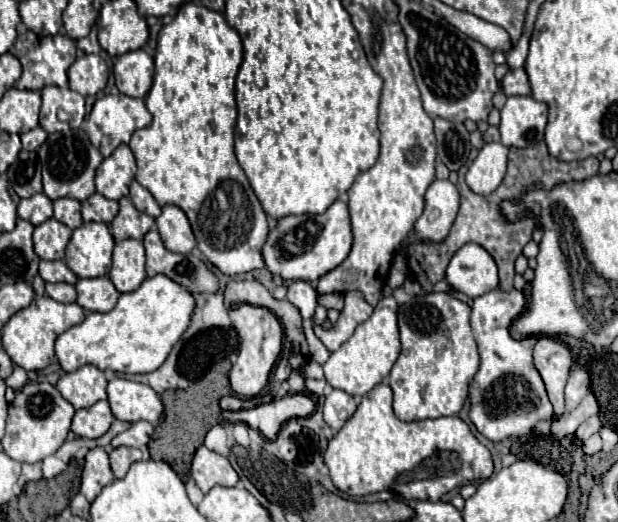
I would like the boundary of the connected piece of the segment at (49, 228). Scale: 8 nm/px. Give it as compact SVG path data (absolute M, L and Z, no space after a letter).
M48 218L34 228L34 250L44 260L62 260L70 236L72 230L66 224L56 218Z

